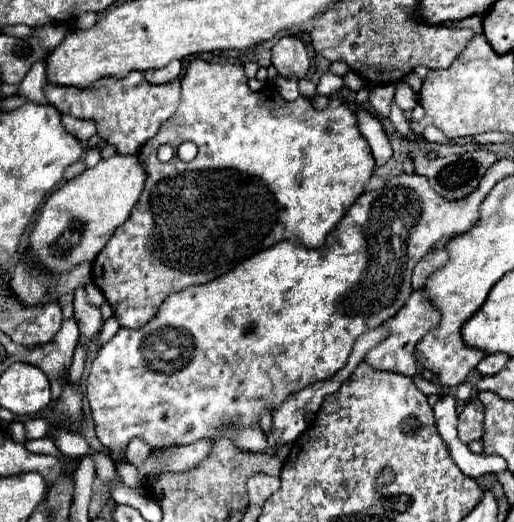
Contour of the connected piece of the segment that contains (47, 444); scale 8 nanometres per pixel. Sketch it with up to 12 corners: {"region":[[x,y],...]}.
{"region":[[49,437],[26,441],[27,450],[33,453],[63,458]]}

